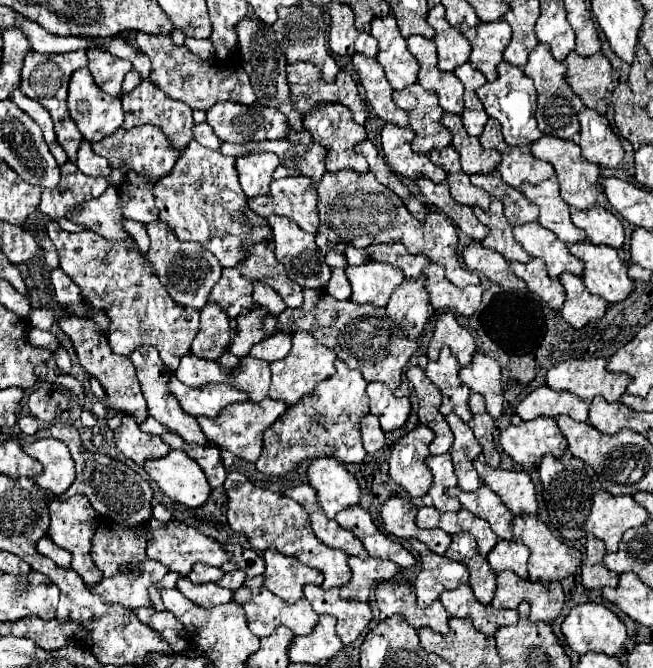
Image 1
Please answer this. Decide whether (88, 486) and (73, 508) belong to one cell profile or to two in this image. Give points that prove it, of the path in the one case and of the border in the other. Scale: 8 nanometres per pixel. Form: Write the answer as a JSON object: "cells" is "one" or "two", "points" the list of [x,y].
{"cells":"two","points":[[60,499],[69,499],[76,495],[83,495],[102,519]]}

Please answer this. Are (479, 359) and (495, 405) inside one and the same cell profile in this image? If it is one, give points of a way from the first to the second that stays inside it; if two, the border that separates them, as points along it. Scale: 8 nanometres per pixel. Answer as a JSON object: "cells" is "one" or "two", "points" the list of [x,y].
{"cells":"one","points":[[483,382]]}

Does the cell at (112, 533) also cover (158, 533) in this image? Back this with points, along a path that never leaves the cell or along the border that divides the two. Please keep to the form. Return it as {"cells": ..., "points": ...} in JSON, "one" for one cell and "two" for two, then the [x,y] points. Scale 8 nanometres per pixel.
{"cells":"two","points":[[145,526],[146,537],[148,538],[147,556],[169,567],[170,571]]}

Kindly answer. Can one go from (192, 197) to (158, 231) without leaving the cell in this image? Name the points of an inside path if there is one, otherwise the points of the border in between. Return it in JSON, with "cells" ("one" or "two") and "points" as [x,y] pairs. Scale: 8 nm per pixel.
{"cells":"two","points":[[159,219],[165,220],[171,226],[181,242],[198,242],[201,246],[208,248],[217,257],[221,266],[224,267]]}

